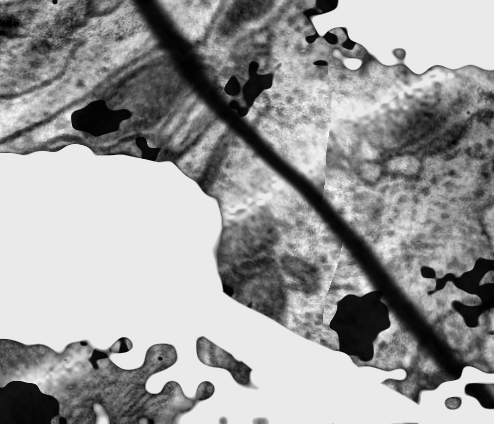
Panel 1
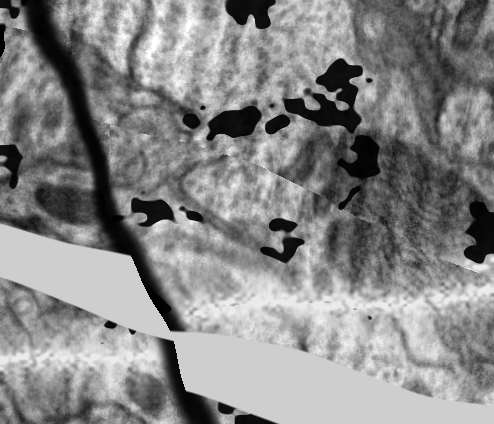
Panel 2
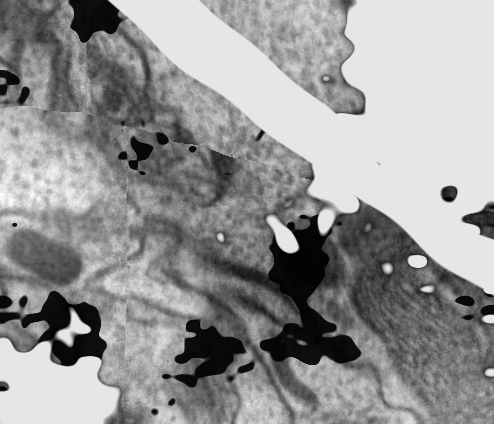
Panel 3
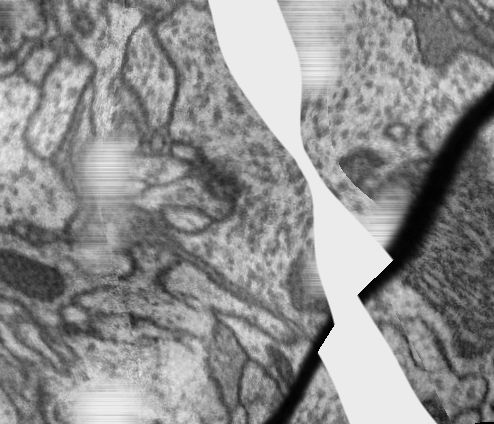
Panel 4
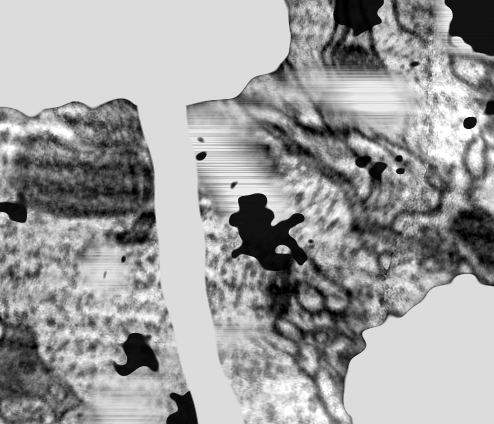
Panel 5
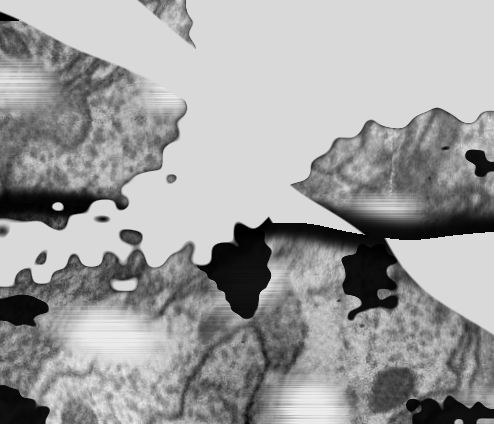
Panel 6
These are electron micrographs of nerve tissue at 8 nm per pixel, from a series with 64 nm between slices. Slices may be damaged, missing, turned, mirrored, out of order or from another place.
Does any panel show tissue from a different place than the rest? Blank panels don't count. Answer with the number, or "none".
none

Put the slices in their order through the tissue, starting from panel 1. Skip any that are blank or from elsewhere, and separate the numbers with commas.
1, 5, 3, 4, 6, 2

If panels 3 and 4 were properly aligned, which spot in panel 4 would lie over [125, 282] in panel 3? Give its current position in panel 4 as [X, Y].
[122, 300]

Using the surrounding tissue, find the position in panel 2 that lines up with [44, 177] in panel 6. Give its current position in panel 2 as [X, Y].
[400, 92]

